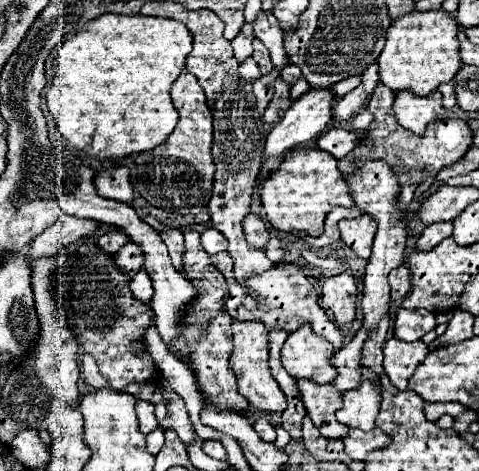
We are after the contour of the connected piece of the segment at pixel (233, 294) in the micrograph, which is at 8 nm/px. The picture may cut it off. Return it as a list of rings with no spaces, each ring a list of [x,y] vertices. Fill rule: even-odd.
[[[226,251],[216,253],[210,259],[212,259],[212,265],[224,275],[224,279],[228,283],[226,311],[230,313],[232,319],[260,321],[266,325],[266,329],[284,329],[288,333],[296,331],[302,323],[310,323],[318,335],[322,335],[330,343],[334,343],[336,351],[342,347],[344,335],[334,327],[334,323],[326,317],[322,307],[318,305],[318,293],[298,265],[292,265],[286,261],[274,263],[274,269],[268,269],[268,273],[252,275],[252,277],[248,277],[246,285],[240,285],[234,277],[234,269],[232,269],[234,261]]]

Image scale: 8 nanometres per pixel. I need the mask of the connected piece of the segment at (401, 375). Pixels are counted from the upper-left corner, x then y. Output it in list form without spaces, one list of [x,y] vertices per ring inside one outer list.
[[[392,337],[384,345],[384,373],[390,377],[394,387],[404,391],[408,379],[414,375],[416,367],[424,363],[426,355],[428,347],[422,341],[404,343]]]

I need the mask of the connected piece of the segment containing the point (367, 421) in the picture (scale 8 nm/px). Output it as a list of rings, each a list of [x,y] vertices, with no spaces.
[[[362,367],[362,383],[354,391],[342,393],[342,409],[336,413],[338,421],[352,429],[372,431],[376,427],[376,415],[380,409],[380,389],[376,387],[376,373],[368,367]]]

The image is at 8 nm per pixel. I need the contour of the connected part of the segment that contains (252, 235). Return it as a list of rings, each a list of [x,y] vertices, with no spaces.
[[[250,211],[250,213],[246,213],[246,217],[244,217],[244,221],[242,221],[242,227],[244,227],[244,233],[246,233],[246,241],[248,241],[252,247],[264,249],[264,245],[266,245],[268,239],[270,239],[264,221],[262,221],[256,213]]]

